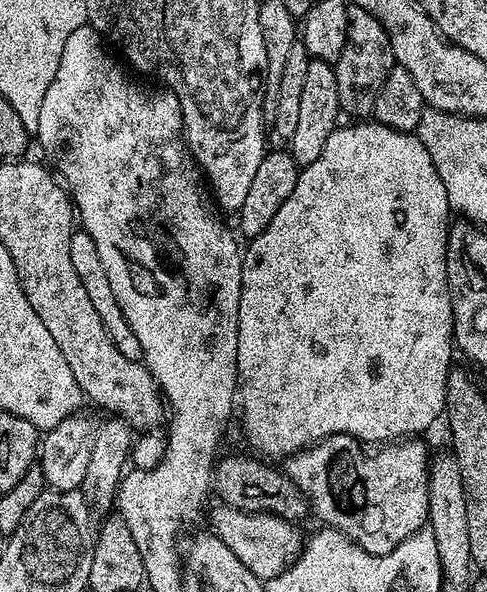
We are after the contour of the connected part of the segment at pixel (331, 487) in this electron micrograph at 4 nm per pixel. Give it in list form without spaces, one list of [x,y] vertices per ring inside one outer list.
[[[326,435],[287,456],[283,460],[282,470],[290,481],[294,481],[294,485],[298,485],[308,501],[311,514],[316,514],[321,519],[321,524],[335,527],[366,553],[385,555],[428,522],[430,450],[428,451],[427,445],[420,439],[423,438],[404,437],[399,441],[385,442],[375,449],[366,449],[365,444],[352,435]]]

